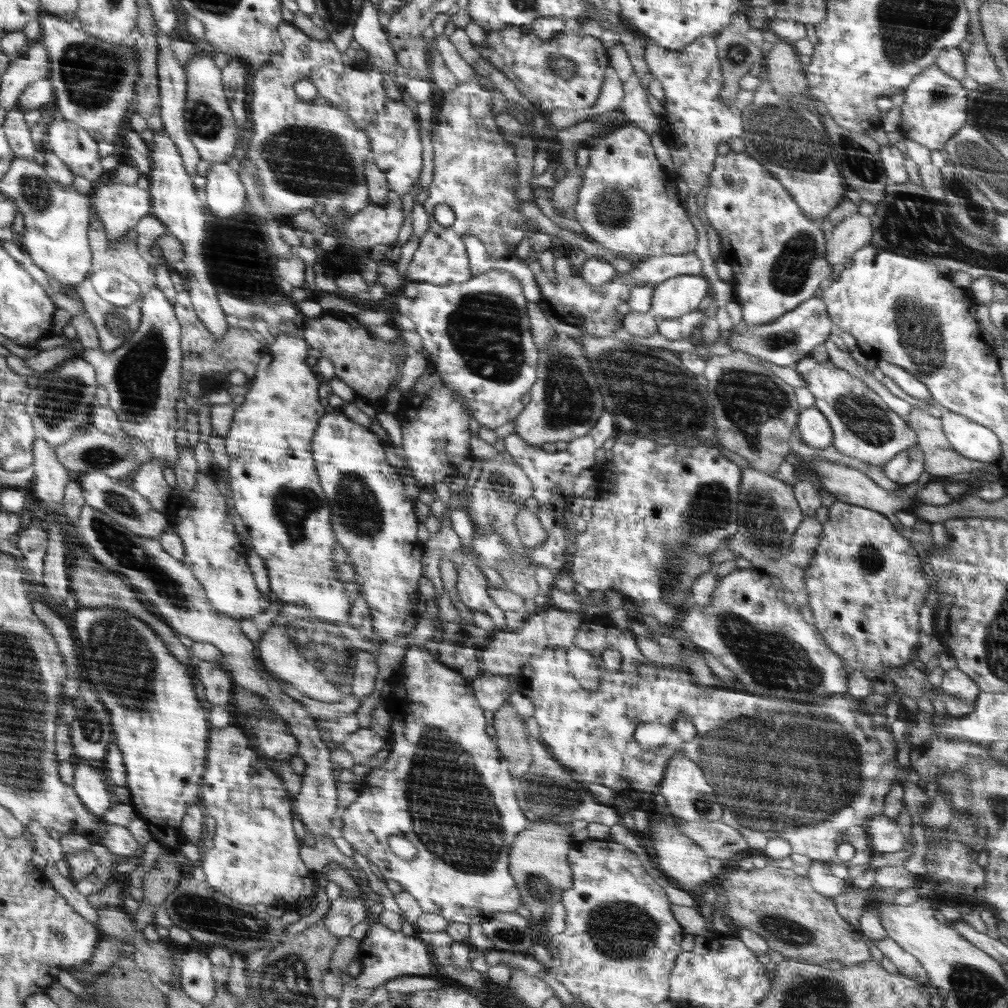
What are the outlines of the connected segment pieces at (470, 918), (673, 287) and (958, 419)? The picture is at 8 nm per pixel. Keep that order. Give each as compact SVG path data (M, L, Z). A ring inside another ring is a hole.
M416 644L404 651L401 664L398 693L387 702L392 718L390 755L382 766L372 769L368 782L358 786L355 802L343 810L345 826L339 835L377 865L384 880L396 881L412 895L423 912L443 916L450 923L472 925L493 918L495 912L515 911L523 901L509 872L508 850L516 834L526 830L530 822L518 808L508 760L485 731L484 710L472 694L470 682L466 688L466 680L458 672L442 666ZM390 836L408 838L418 850L416 856L411 860L398 857L388 845Z
M681 275L670 278L654 287L651 308L660 318L678 318L698 309L702 299L711 293L710 282L702 275Z
M948 410L943 412L941 419L944 434L958 454L980 462L996 462L1002 454L1002 447L993 430L961 414Z

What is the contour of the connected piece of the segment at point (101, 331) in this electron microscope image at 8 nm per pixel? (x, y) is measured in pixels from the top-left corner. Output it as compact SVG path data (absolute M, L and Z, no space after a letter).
M88 280L75 286L75 293L81 298L84 309L91 318L102 350L115 351L136 333L141 322L139 302L126 307L113 306L93 293Z

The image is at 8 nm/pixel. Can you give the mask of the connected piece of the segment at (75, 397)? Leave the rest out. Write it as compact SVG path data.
M80 357L71 358L56 369L39 374L39 383L35 391L28 392L25 410L31 418L36 436L45 440L52 448L65 443L82 427L91 424L91 409L97 401L95 368Z

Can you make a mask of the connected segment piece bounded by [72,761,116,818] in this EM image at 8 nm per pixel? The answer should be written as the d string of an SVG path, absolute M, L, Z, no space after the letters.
M80 761L74 770L72 785L82 804L86 805L86 809L90 809L92 815L100 818L116 803L113 795L106 789L101 774L102 770Z

